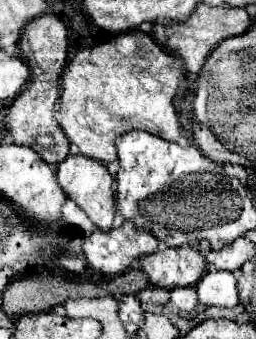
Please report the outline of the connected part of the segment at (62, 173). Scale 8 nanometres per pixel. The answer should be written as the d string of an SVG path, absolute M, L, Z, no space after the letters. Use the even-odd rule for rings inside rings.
M69 155L65 161L57 165L57 181L67 193L67 197L71 197L101 231L111 229L115 209L115 189L113 189L113 177L107 171L105 163L85 155Z

